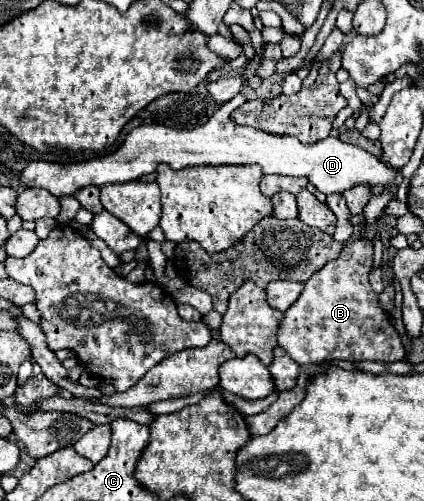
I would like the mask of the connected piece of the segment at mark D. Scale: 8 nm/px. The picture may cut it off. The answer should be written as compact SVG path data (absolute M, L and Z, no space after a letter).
M238 93L234 99L230 99L228 103L224 103L204 125L194 127L194 129L172 129L166 125L142 125L136 127L128 133L128 137L124 139L124 143L110 155L104 157L94 157L82 163L72 163L72 165L58 165L58 163L50 163L50 161L32 161L28 163L20 173L18 173L18 181L24 189L46 189L50 191L54 197L62 197L62 195L74 195L78 189L88 187L88 185L108 185L108 183L126 183L126 181L134 181L140 175L146 173L154 173L158 163L168 163L172 169L184 169L184 167L192 167L192 165L248 165L248 163L256 163L262 167L262 171L268 173L278 173L278 175L296 175L296 177L308 177L308 181L322 193L330 195L330 193L344 193L356 185L368 185L370 189L378 189L378 187L388 187L394 179L396 179L396 169L388 167L386 163L382 163L378 157L370 155L368 151L344 143L342 139L336 137L326 137L318 143L310 143L304 145L300 143L296 137L280 137L280 135L270 135L252 127L242 127L230 121L230 113L240 105L238 101L246 101L246 97L242 93Z

